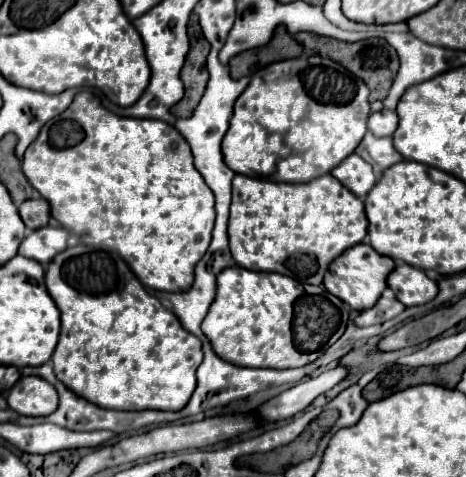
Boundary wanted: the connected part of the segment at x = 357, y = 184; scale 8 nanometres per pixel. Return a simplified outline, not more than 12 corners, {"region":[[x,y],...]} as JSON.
{"region":[[352,153],[332,175],[354,195],[366,197],[376,177],[372,165]]}

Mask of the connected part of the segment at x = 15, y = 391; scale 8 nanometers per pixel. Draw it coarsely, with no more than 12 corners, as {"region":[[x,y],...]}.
{"region":[[22,377],[8,391],[20,415],[50,415],[58,393],[40,377]]}

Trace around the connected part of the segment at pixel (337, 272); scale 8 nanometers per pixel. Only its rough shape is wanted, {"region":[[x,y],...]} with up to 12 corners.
{"region":[[358,243],[332,261],[324,287],[354,311],[386,289],[394,261]]}

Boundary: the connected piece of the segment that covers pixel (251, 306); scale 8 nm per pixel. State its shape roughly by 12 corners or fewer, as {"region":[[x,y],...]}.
{"region":[[228,267],[202,331],[224,361],[304,367],[300,281]]}

